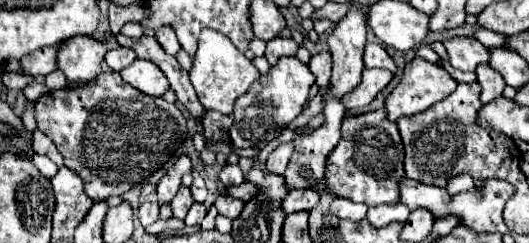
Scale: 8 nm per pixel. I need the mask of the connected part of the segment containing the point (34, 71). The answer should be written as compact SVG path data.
M59 44L55 46L49 46L49 48L41 48L41 50L35 50L31 54L27 54L21 64L23 64L23 72L29 74L29 76L45 76L53 70L57 70L57 48Z

